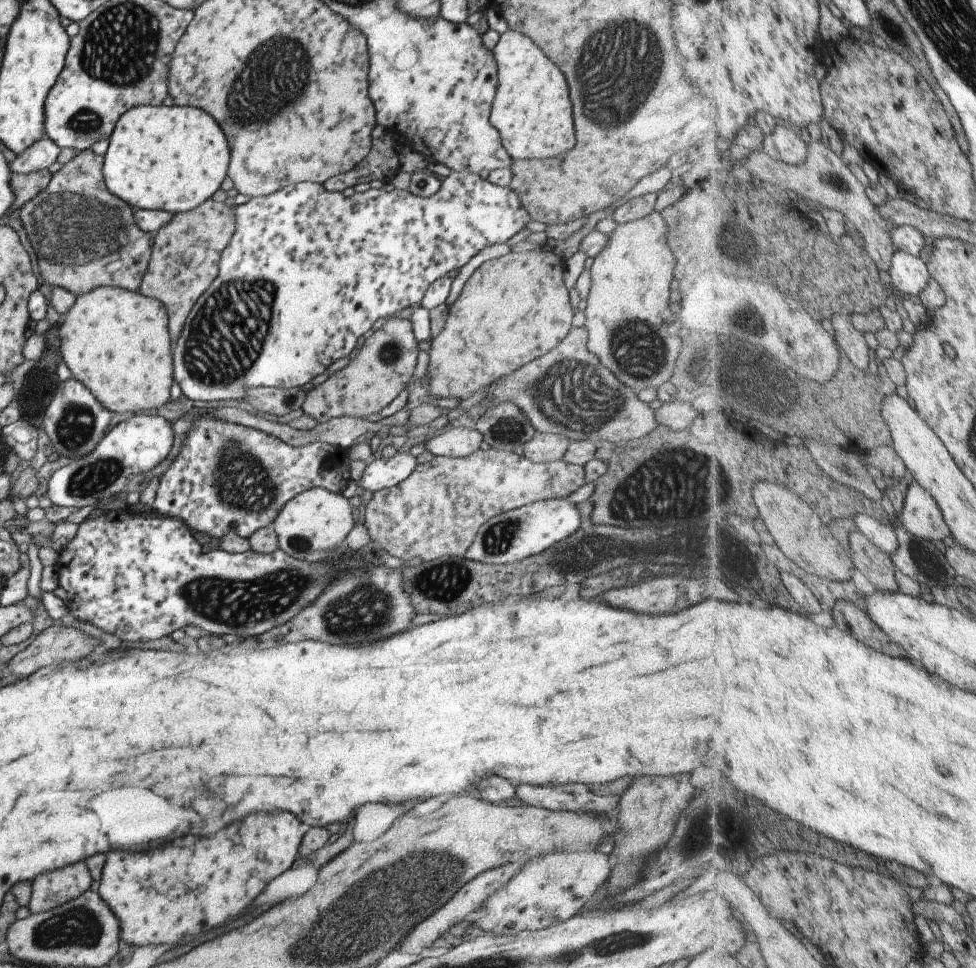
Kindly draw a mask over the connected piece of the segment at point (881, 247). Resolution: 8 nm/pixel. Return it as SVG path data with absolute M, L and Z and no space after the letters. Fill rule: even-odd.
M811 142L810 157L805 164L790 165L770 158L764 151L753 151L745 161L744 175L758 176L761 181L770 182L785 190L792 190L800 199L809 198L814 204L841 212L861 234L865 252L870 254L879 270L888 271L892 267L892 258L897 248L892 241L891 232L895 228L892 222L885 220L878 206L867 198L865 186L851 172L848 163L837 156L825 142Z

